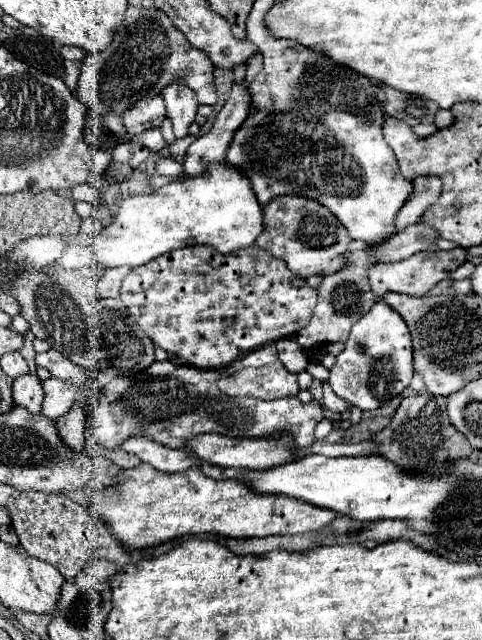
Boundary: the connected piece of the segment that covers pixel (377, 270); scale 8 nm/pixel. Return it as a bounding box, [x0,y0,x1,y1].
[368,248,466,300]

